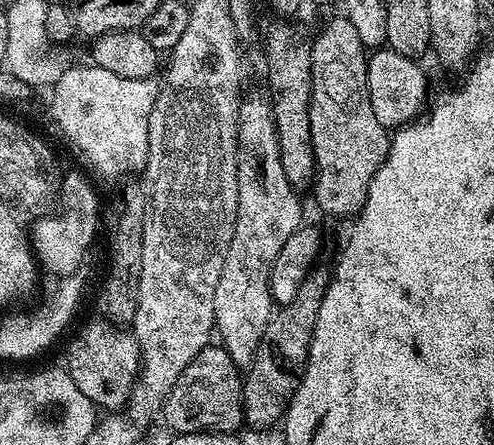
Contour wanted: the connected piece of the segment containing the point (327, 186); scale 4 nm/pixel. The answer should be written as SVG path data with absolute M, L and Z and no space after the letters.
M345 16L332 18L320 30L320 35L311 39L312 47L312 91L310 92L310 140L314 148L314 164L316 165L316 176L314 179L314 191L316 190L316 202L328 214L333 214L336 218L348 218L360 213L364 207L364 201L368 195L370 184L378 172L378 168L386 160L388 155L388 143L390 141L389 127L378 124L378 116L374 116L374 108L370 108L370 92L366 88L366 72L368 71L368 54L362 40L358 38L358 31L350 24L350 20Z

